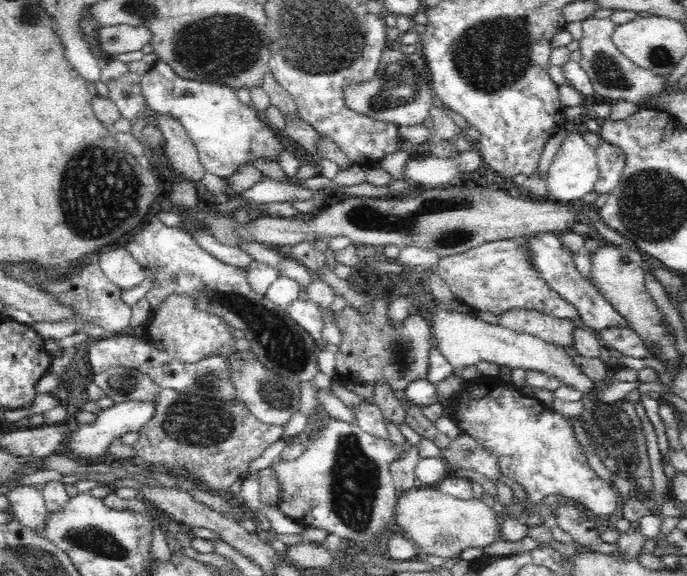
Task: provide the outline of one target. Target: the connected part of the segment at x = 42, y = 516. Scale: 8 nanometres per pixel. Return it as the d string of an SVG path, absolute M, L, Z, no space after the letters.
M22 486L7 493L11 508L15 511L16 521L34 532L46 528L48 511L42 492L35 486Z

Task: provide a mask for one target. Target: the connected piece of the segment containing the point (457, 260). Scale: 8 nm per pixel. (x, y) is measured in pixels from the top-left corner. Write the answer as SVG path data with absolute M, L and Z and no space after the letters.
M518 238L485 242L462 254L444 255L437 262L436 273L450 287L455 299L466 304L470 311L500 316L506 310L536 310L554 318L570 319L578 328L584 328L577 310L541 280Z

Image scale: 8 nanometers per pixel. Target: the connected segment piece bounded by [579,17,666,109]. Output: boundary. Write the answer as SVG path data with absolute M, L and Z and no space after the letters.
M590 18L582 21L582 39L579 41L580 59L579 64L586 71L586 75L590 77L592 87L598 93L600 101L616 102L617 100L625 100L640 104L640 108L646 106L646 100L650 96L660 94L666 88L666 78L653 71L639 68L630 59L626 59L614 45L611 35L616 29L616 24L611 18Z

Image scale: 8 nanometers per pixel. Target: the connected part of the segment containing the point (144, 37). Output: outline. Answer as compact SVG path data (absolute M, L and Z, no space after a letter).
M106 26L99 30L99 35L102 52L110 56L142 51L146 44L155 40L144 26Z

